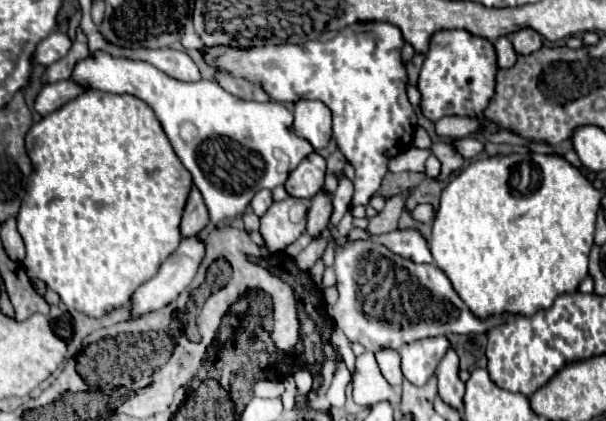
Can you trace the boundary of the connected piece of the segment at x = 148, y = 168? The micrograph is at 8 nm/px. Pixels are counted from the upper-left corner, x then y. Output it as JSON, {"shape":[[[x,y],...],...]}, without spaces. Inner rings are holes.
{"shape":[[[85,90],[77,98],[69,100],[65,106],[43,116],[39,122],[35,122],[31,126],[31,130],[27,134],[27,154],[31,158],[33,172],[29,176],[25,198],[23,198],[19,214],[17,214],[17,228],[27,246],[27,258],[23,260],[23,264],[27,268],[29,278],[41,278],[43,282],[47,282],[47,286],[51,290],[55,290],[61,296],[61,300],[65,302],[67,308],[75,308],[75,310],[95,316],[95,318],[103,316],[107,310],[129,306],[129,296],[133,294],[133,290],[141,282],[147,282],[149,278],[153,278],[153,274],[157,274],[159,266],[177,250],[177,246],[181,242],[179,220],[181,220],[189,190],[193,186],[193,178],[191,178],[189,170],[185,170],[185,166],[177,158],[177,154],[175,154],[167,134],[163,132],[157,116],[153,114],[153,110],[145,102],[141,102],[139,98],[129,96],[129,94],[119,96],[119,94],[99,92],[99,90]],[[35,138],[41,140],[41,146],[33,144]]]}

